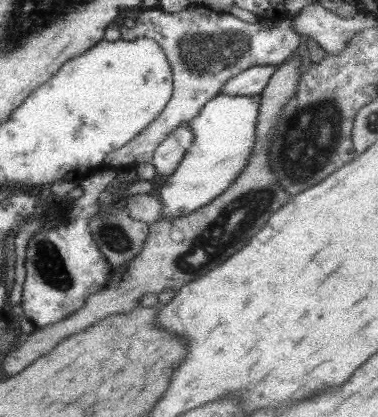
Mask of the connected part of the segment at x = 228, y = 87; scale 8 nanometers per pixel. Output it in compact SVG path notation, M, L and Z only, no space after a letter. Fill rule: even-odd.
M251 66L231 77L221 87L221 94L232 96L254 96L263 92L269 78L275 72L274 66Z

